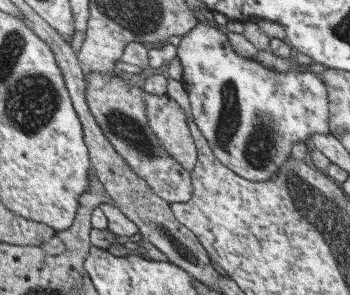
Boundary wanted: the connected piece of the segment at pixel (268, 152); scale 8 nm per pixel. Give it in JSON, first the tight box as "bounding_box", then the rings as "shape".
{"bounding_box":[176,21,329,182],"shape":[[[200,21],[193,30],[182,35],[176,47],[176,58],[182,67],[180,82],[188,95],[191,123],[205,137],[218,160],[245,180],[265,182],[271,179],[291,157],[293,144],[301,142],[309,145],[309,139],[314,134],[329,134],[329,92],[320,77],[315,77],[311,71],[277,72],[254,59],[237,55],[226,32],[219,31],[213,21]]]}

